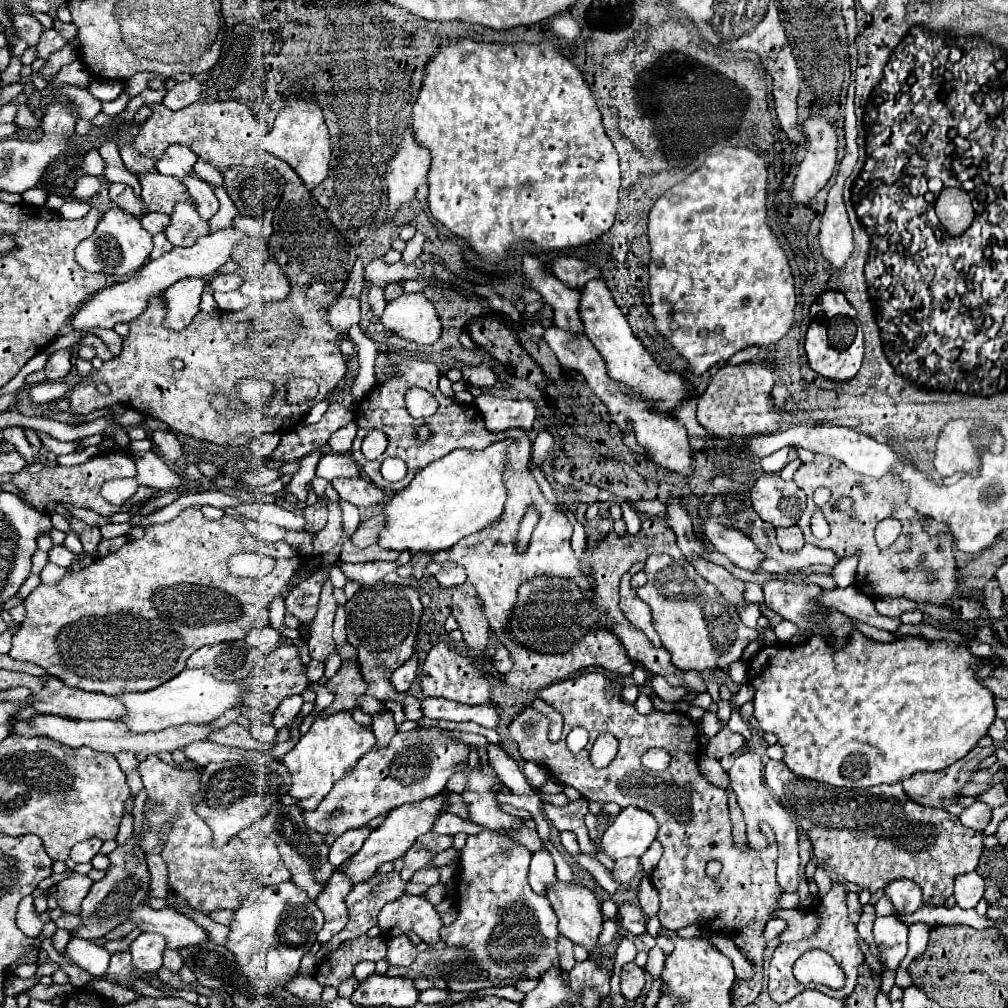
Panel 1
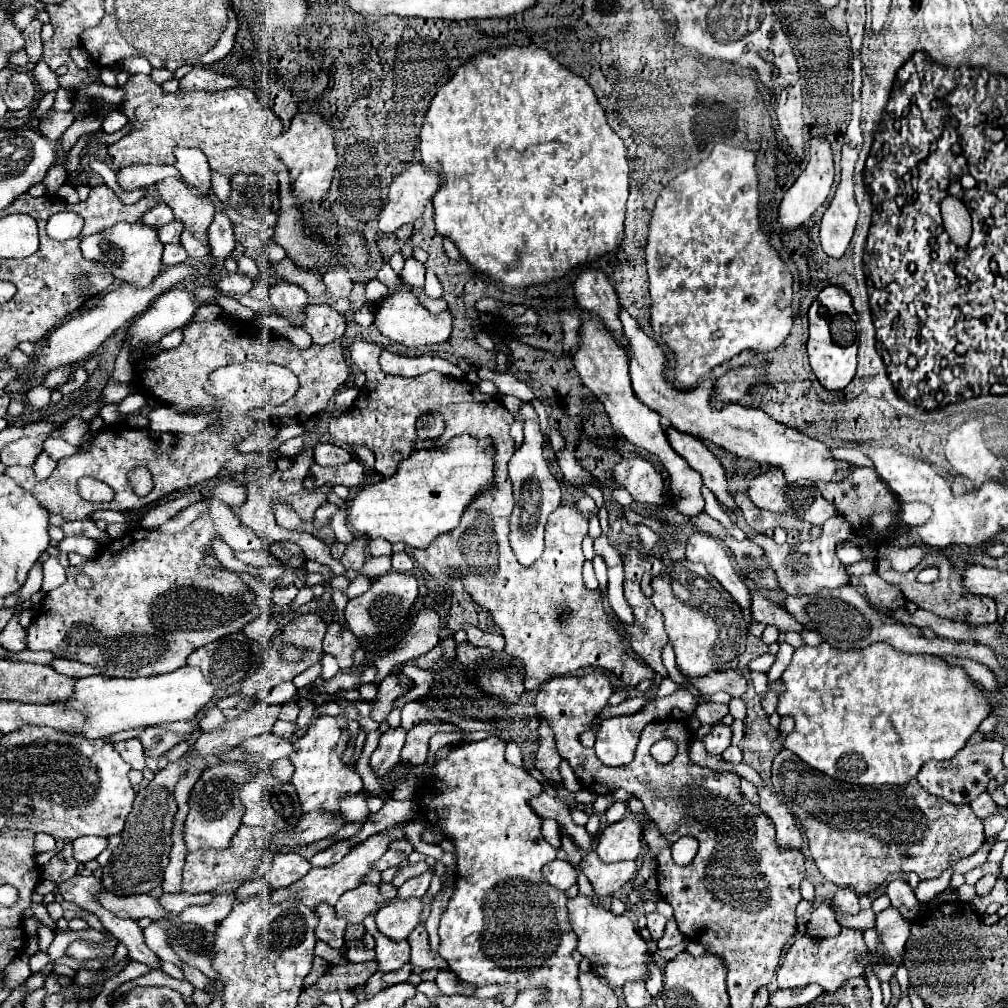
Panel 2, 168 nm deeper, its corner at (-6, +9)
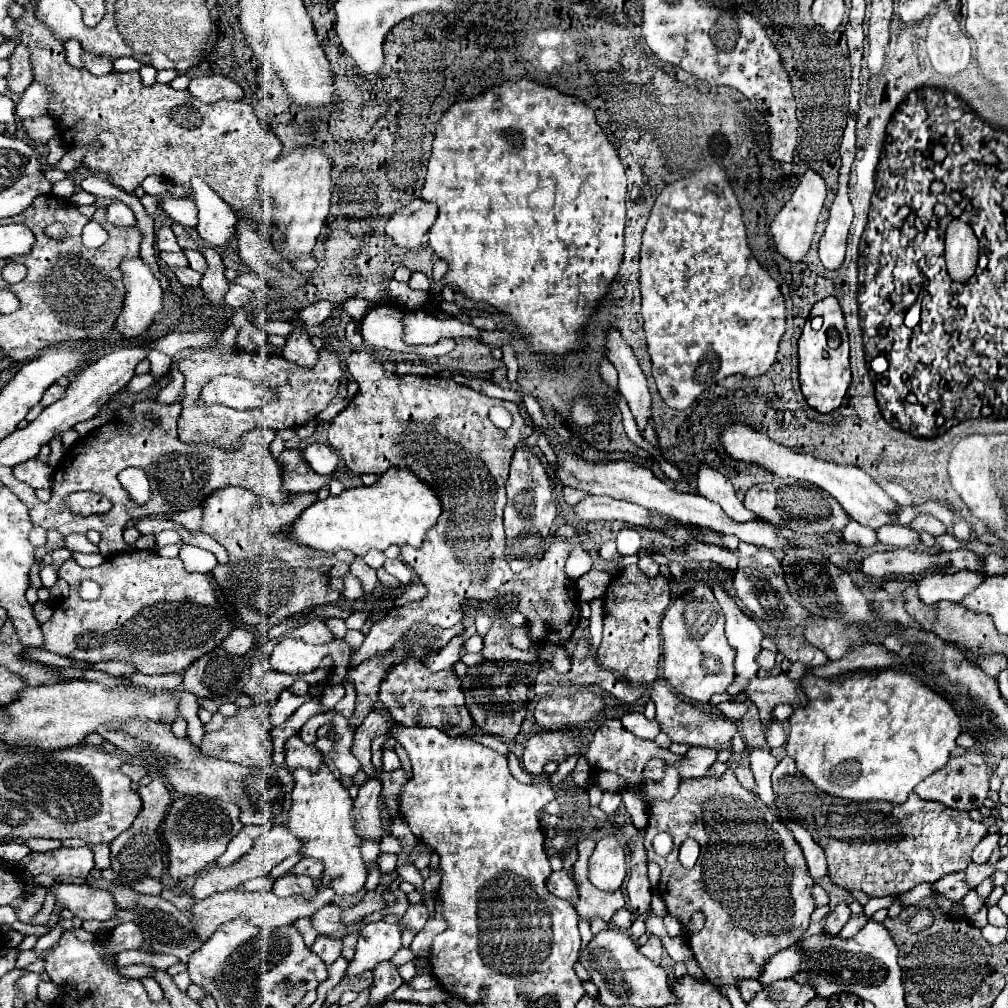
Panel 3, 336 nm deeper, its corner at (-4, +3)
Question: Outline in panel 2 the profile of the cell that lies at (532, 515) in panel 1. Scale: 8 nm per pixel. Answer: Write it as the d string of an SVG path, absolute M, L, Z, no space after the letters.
M523 402L519 408L519 418L525 424L523 446L513 454L509 460L509 476L513 480L513 494L515 494L515 510L511 514L511 548L517 560L523 566L531 566L539 554L543 552L543 528L547 524L547 516L561 504L561 490L557 480L551 476L547 462L543 458L543 434L539 430L539 418L533 410L531 402Z

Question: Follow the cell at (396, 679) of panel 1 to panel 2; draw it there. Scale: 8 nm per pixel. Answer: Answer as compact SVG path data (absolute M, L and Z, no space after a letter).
M391 674L391 676L387 676L387 678L379 684L379 694L377 694L375 706L373 706L373 710L371 710L371 718L373 718L377 724L385 722L387 714L391 712L393 700L395 700L397 696L405 694L405 692L411 690L411 688L413 688L413 680L407 678L405 674L399 674L399 676Z

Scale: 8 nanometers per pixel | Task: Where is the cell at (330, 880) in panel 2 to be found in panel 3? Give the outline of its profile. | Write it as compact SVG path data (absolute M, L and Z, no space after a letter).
M231 890L231 892L223 892L223 894L213 894L205 900L197 900L191 906L191 924L197 928L197 936L201 936L201 940L207 940L221 924L235 920L235 918L243 918L249 920L249 924L257 926L257 928L279 928L285 924L291 924L299 918L309 918L313 916L319 908L323 908L325 904L329 904L333 900L333 892L331 890L319 890L319 894L311 900L305 902L301 896L289 896L289 898L277 898L273 892L241 892L241 890Z

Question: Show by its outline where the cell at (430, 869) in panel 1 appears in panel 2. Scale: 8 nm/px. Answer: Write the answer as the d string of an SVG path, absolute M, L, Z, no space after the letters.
M427 870L423 872L421 876L415 876L415 878L409 878L401 888L399 888L399 896L407 898L407 896L423 896L431 884L431 878L433 874Z

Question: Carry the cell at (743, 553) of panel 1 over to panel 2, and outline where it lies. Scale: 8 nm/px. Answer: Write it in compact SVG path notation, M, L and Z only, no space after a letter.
M839 516L829 518L823 524L823 532L817 540L807 540L807 542L799 542L799 544L775 544L775 540L771 540L765 534L755 534L755 538L751 536L749 540L755 542L757 546L763 546L763 550L767 550L767 562L771 562L771 568L775 570L777 578L779 578L779 586L787 592L787 594L815 594L819 588L837 588L849 582L849 576L845 572L845 566L839 562L837 554L835 554L835 544L841 542L841 538L851 538L851 526L849 522L845 522Z

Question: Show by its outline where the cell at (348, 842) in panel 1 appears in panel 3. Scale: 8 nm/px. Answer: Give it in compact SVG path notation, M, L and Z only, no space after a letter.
M299 860L291 870L291 874L305 874L305 876L311 876L315 882L321 880L321 862L319 860Z

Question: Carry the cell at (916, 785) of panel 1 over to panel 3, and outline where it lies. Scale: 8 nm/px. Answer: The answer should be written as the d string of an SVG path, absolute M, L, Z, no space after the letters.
M967 752L959 758L951 758L945 764L945 768L933 772L933 776L927 776L921 784L917 784L913 792L923 800L935 800L935 802L947 804L949 808L957 808L965 812L973 808L981 808L989 794L989 766L981 754Z

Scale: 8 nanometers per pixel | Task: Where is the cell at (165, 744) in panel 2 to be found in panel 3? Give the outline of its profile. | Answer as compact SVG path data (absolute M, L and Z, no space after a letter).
M122 764L121 771L133 782L139 782L147 774L147 769L140 765Z

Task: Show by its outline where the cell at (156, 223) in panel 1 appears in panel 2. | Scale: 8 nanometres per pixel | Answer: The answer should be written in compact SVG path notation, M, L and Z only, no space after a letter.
M173 220L173 222L169 222L169 224L161 224L161 226L157 226L159 240L161 240L163 244L167 244L167 242L175 242L175 244L179 244L181 230L183 230L183 226L181 226L179 220Z

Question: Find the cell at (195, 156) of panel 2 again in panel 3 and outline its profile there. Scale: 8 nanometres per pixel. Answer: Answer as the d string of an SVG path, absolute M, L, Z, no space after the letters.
M201 178L191 180L195 204L199 210L197 232L211 248L229 248L235 238L235 214Z

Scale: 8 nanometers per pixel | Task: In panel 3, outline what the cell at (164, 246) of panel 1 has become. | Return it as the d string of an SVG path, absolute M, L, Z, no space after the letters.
M191 268L177 270L177 272L175 272L175 276L177 276L177 280L179 280L185 288L199 288L199 284L201 284L201 274L193 272Z

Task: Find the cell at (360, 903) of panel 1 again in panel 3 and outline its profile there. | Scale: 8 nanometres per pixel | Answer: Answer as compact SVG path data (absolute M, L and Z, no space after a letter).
M327 904L325 908L317 910L311 916L311 926L317 930L317 934L333 934L337 930L343 930L347 926L343 926L339 922L339 914L341 914L341 908L337 908L333 904Z

